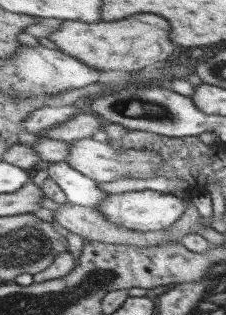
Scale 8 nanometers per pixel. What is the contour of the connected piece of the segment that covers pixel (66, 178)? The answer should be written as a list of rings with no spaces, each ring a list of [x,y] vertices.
[[[63,161],[56,163],[48,163],[48,166],[46,166],[45,170],[46,179],[52,180],[62,190],[62,193],[64,194],[66,201],[69,204],[76,204],[77,206],[86,206],[87,208],[95,209],[95,206],[99,204],[100,200],[103,200],[106,195],[110,195],[98,190],[98,188],[96,188],[96,182],[90,180],[90,178],[87,178],[82,174],[76,173],[73,169],[70,169]]]

